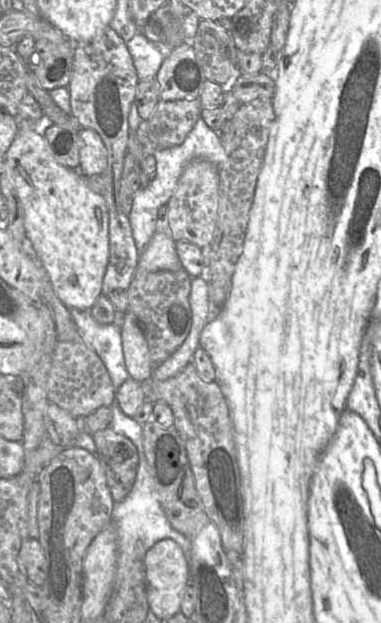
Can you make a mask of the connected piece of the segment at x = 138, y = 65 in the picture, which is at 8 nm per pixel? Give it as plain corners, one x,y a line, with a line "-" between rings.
137,33
126,44
139,81
155,78
165,60
160,47
141,33

